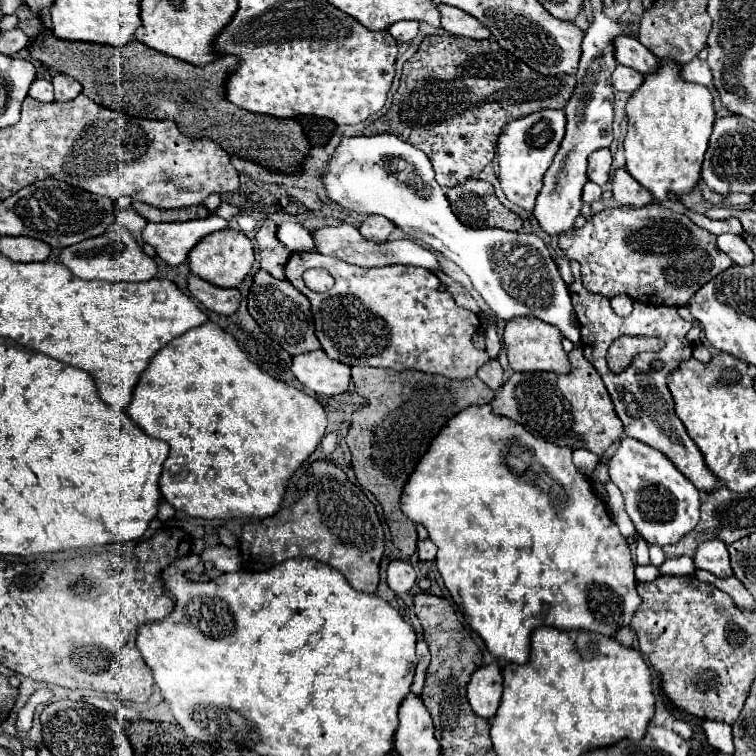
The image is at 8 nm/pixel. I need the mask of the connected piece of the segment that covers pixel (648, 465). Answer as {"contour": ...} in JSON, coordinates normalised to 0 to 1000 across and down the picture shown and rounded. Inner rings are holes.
{"contour":[[[828,577],[804,616],[810,638],[820,646],[828,661],[828,677],[854,717],[884,722],[899,717],[913,701],[918,701],[926,688],[926,651],[886,608],[878,606],[876,598]]]}

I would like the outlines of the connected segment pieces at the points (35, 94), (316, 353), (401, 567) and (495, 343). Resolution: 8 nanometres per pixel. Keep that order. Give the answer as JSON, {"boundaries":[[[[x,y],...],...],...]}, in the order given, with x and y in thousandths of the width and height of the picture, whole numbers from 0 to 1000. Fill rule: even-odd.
{"boundaries":[[[[50,103],[45,111],[42,111],[42,116],[40,116],[40,127],[45,130],[45,132],[50,132],[50,135],[71,135],[71,116],[69,116],[69,111],[63,108],[63,106],[58,106],[58,103]]],[[[413,463],[407,468],[386,471],[384,489],[405,513],[429,524],[458,519],[466,503],[463,484],[434,474],[429,463]]],[[[519,741],[513,746],[513,754],[511,754],[511,767],[513,767],[513,775],[521,786],[532,788],[532,786],[540,786],[545,780],[545,775],[550,772],[550,757],[548,751],[540,746],[540,743],[532,743],[532,741]]],[[[646,415],[646,434],[643,434],[643,466],[656,474],[659,466],[661,466],[661,450],[659,450],[659,442],[656,442],[656,429],[651,423],[651,418]]]]}

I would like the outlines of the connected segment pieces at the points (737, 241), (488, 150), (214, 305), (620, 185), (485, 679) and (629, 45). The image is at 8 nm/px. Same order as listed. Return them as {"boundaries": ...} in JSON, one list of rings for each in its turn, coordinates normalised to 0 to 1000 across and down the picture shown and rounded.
{"boundaries":[[[[955,310],[955,312],[950,312],[950,328],[952,328],[955,333],[960,333],[960,336],[971,344],[971,349],[976,349],[976,352],[989,352],[989,349],[995,349],[995,344],[997,344],[995,331],[992,331],[992,325],[984,320],[981,312]]],[[[571,45],[558,53],[553,69],[534,85],[529,116],[521,124],[516,146],[505,156],[484,167],[481,180],[513,175],[545,190],[569,209],[577,241],[587,249],[598,249],[630,233],[646,214],[651,214],[659,177],[669,161],[677,161],[709,146],[749,143],[749,135],[759,122],[759,114],[762,103],[757,98],[746,101],[712,98],[709,93],[696,87],[696,82],[685,79],[680,71],[661,63],[659,56],[651,50],[627,53],[595,45]]],[[[257,362],[249,365],[249,384],[257,394],[262,394],[275,410],[286,415],[310,415],[317,405],[317,384],[315,381],[291,381],[283,378]]],[[[817,222],[812,228],[810,254],[812,254],[815,270],[820,270],[820,272],[849,275],[849,272],[865,267],[865,262],[860,262],[857,251],[849,251],[849,246],[844,246],[844,241],[839,241],[839,235],[833,235],[833,230],[828,230],[828,222]]],[[[651,876],[635,881],[619,902],[619,929],[624,939],[638,950],[651,950],[661,934],[664,921],[664,884]]],[[[817,50],[812,56],[817,85],[833,87],[847,98],[865,98],[870,93],[870,77],[860,71],[841,50]]]]}

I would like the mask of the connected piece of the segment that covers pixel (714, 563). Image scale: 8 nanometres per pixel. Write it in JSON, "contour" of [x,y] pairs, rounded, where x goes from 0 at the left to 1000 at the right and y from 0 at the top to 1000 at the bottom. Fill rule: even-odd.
{"contour":[[[937,714],[929,722],[923,722],[918,746],[921,751],[937,754],[947,759],[950,765],[966,765],[970,761],[966,738],[963,738],[963,725],[958,717],[950,717],[950,714]]]}

